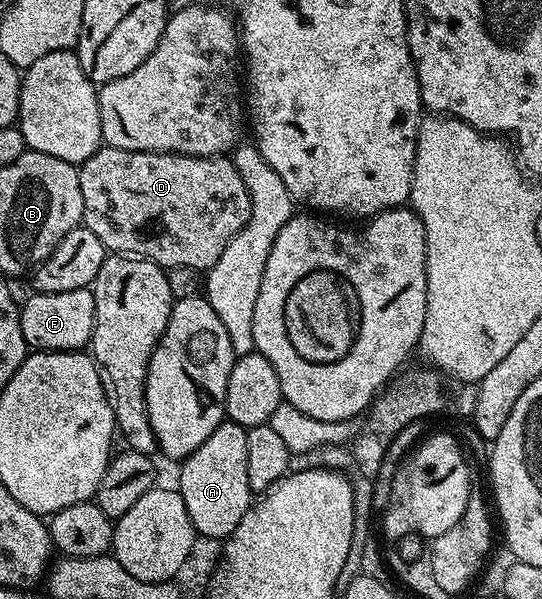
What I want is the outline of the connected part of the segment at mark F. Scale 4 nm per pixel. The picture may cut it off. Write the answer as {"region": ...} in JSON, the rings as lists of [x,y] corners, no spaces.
{"region":[[[93,288],[59,293],[31,292],[29,296],[26,302],[21,302],[18,314],[20,331],[31,350],[68,353],[82,351],[89,346],[90,336],[94,330]]]}

